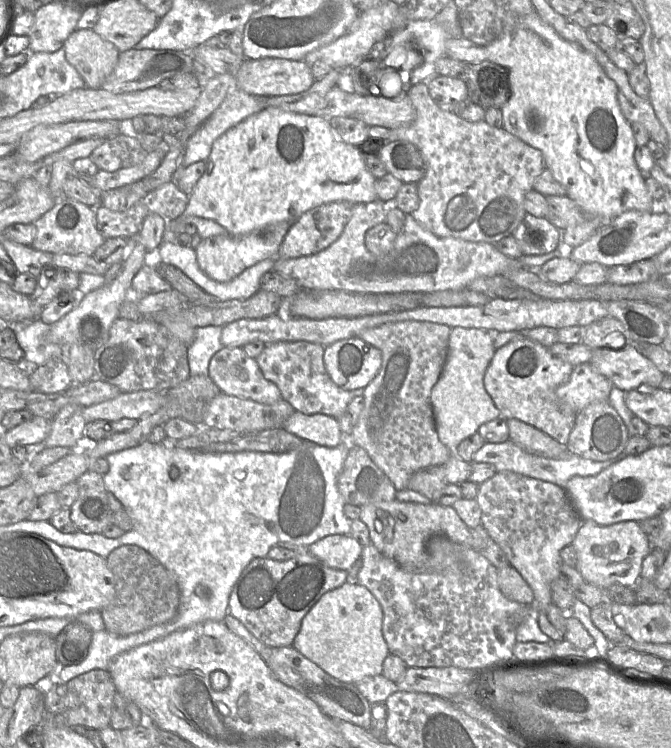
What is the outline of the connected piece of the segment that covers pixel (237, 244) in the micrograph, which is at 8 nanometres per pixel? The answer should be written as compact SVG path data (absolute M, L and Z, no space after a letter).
M294 221L270 224L244 236L227 234L202 239L195 249L198 265L209 278L221 283L228 282L254 264L266 258L276 258L282 241Z

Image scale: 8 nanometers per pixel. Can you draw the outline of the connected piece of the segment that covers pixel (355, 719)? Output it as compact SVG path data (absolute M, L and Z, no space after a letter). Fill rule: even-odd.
M294 646L272 648L268 666L279 681L313 700L331 719L343 720L363 729L370 729L372 704L360 693L356 686L330 676L296 650Z

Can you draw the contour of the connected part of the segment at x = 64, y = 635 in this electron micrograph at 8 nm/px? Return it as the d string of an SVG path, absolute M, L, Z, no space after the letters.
M74 619L56 636L55 655L58 666L81 663L88 655L93 632Z

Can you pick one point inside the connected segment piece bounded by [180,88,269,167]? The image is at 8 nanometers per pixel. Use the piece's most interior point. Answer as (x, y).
(238, 105)

